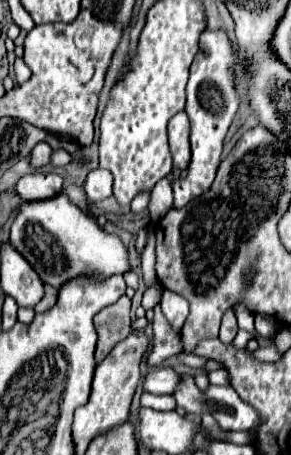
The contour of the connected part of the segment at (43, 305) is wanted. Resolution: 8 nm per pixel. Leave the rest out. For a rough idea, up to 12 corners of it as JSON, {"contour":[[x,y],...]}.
{"contour":[[45,285],[44,298],[34,306],[35,313],[56,302],[56,288]]}

